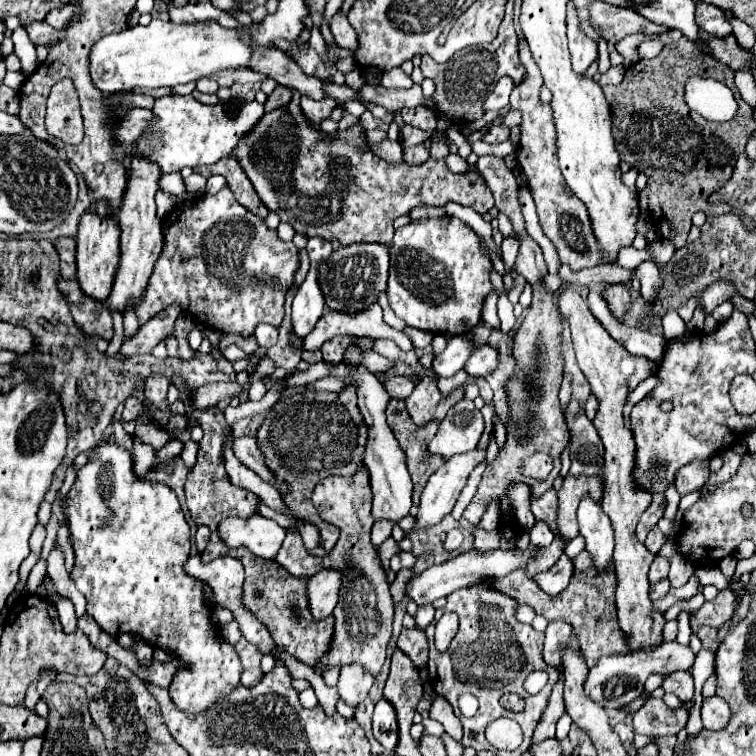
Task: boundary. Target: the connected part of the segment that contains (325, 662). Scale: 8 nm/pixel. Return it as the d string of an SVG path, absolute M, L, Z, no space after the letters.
M366 469L352 477L326 477L324 481L320 481L320 485L316 485L312 501L316 503L320 517L328 523L338 525L342 531L334 549L326 557L322 557L322 567L334 567L344 573L340 599L334 609L336 623L332 643L326 655L322 655L322 659L312 669L322 675L328 667L360 663L366 671L378 675L384 665L386 647L392 635L394 601L378 553L370 543L370 527L374 521L370 515L372 493Z

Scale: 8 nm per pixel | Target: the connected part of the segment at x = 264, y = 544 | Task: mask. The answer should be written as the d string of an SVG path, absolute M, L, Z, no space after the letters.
M254 515L250 519L240 517L228 517L220 523L220 537L228 547L248 547L252 553L256 553L262 559L274 559L280 549L280 525L272 519L266 519L262 515Z

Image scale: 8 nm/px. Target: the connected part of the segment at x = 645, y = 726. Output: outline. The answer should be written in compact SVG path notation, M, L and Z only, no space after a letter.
M648 697L648 701L634 713L632 729L634 733L646 737L664 737L664 735L680 733L686 721L688 721L688 713L684 707L672 711L664 705L662 699Z

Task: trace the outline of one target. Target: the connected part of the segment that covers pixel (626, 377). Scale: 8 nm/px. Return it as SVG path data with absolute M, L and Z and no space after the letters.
M573 289L561 291L559 297L559 310L570 325L571 338L576 349L576 359L586 375L592 393L600 399L598 415L594 419L594 425L598 429L598 435L606 449L606 463L602 471L602 509L612 521L614 529L614 565L616 565L616 577L618 577L618 589L616 589L616 607L618 607L618 621L624 633L630 635L632 649L646 649L652 645L662 643L662 627L664 617L660 611L652 607L652 601L648 597L650 581L648 581L648 569L654 559L654 553L648 551L644 543L636 539L636 525L640 515L648 509L652 495L650 493L636 493L632 489L632 453L636 449L632 441L632 433L624 429L622 419L622 407L626 403L628 391L632 391L642 379L654 375L656 365L654 361L646 357L638 357L628 353L618 341L614 341L606 329L592 315L586 301Z

